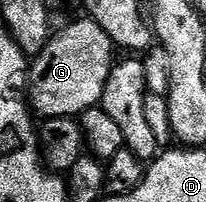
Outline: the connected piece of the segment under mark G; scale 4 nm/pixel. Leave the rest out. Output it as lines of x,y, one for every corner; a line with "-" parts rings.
81,17
80,20
72,22
57,34
55,32
30,63
26,98
31,110
41,120
45,120
60,116
73,118
79,116
86,109
97,106
114,62
112,51
114,52
112,40
93,19

